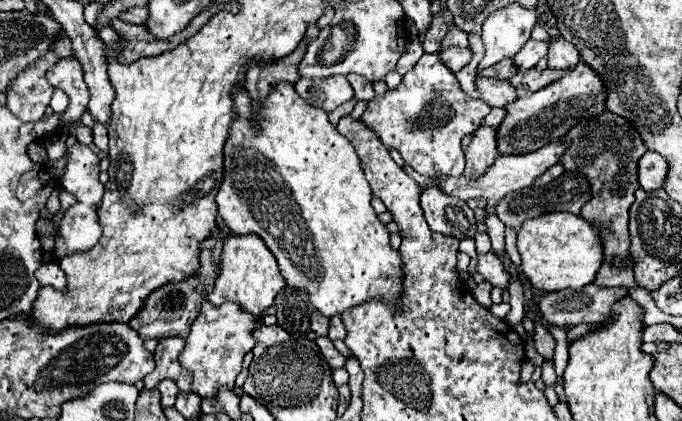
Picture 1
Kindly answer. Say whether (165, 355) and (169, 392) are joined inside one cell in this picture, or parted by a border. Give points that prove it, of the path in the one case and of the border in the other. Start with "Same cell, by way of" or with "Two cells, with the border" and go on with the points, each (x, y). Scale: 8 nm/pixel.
Two cells, with the border (157, 388), (158, 384), (162, 382), (162, 380), (168, 379), (173, 380), (178, 385), (178, 388), (181, 391)

